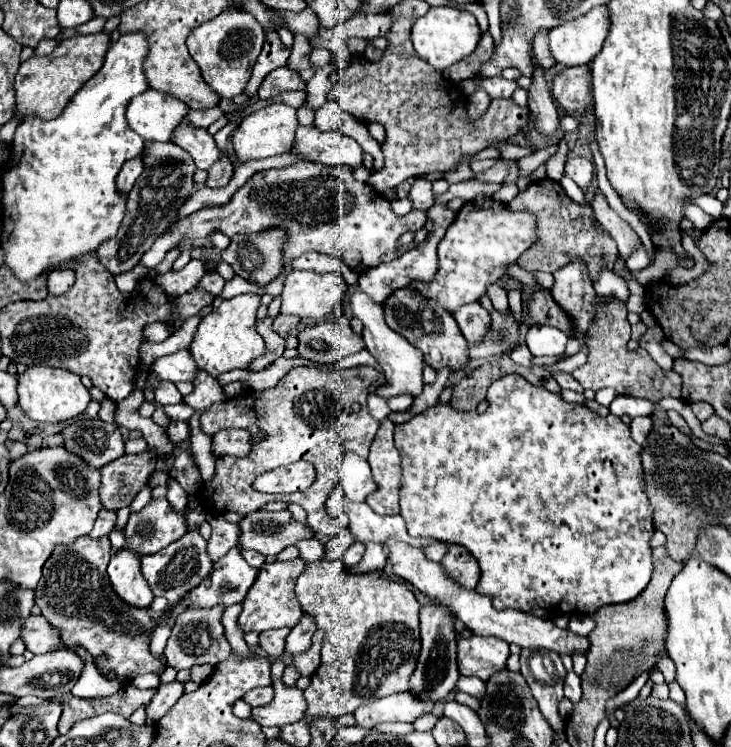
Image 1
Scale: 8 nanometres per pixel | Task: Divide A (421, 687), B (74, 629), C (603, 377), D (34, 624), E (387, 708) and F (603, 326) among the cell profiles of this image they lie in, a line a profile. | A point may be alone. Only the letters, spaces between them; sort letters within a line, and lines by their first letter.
A
B
C F
D
E

